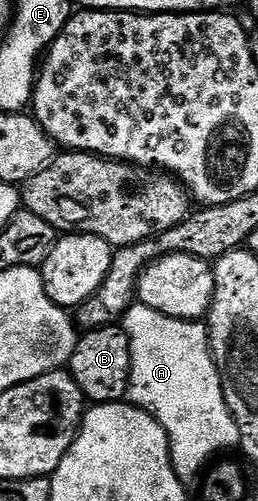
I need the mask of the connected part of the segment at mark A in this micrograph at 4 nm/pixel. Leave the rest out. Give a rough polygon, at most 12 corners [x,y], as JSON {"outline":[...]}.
{"outline":[[135,302],[129,402],[197,480],[238,426],[207,324]]}

